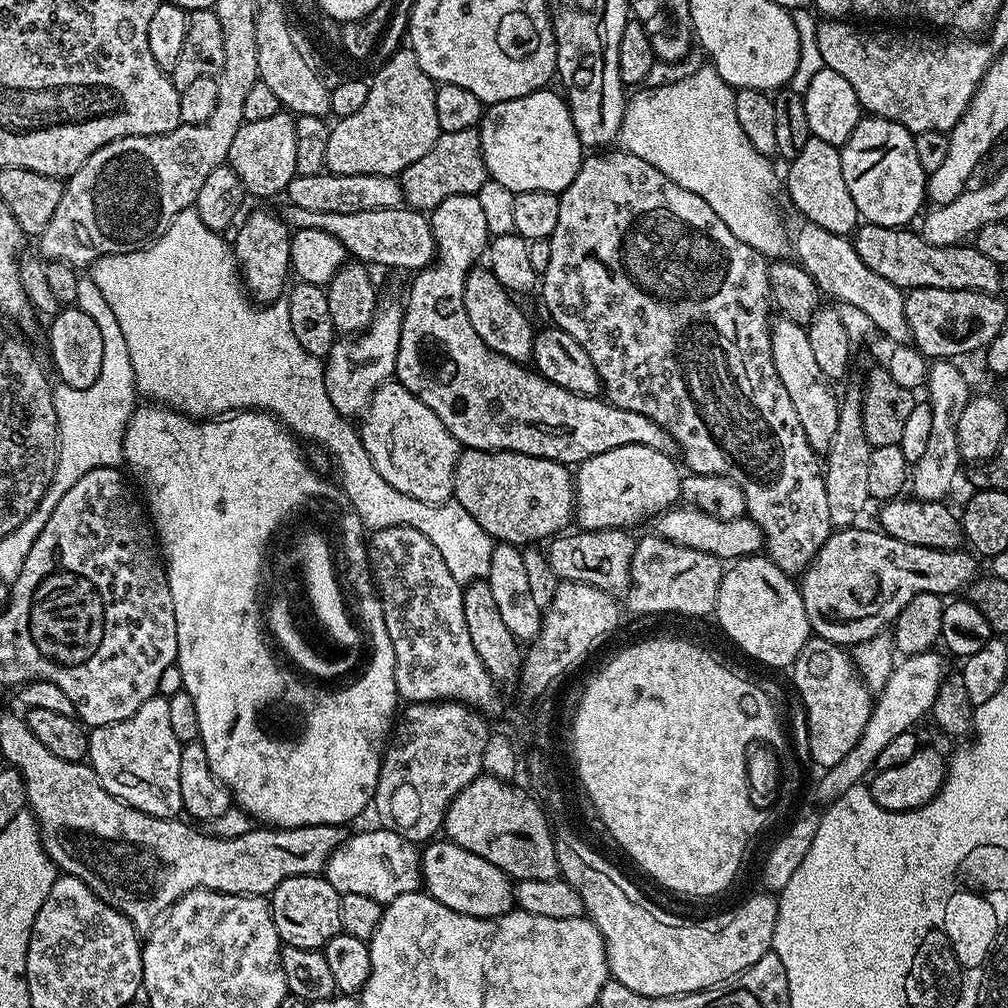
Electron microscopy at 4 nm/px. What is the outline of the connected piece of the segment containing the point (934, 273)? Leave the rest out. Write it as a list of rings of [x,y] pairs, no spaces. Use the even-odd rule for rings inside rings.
[[[861,223],[854,233],[854,245],[859,258],[866,266],[880,274],[894,286],[911,290],[914,288],[953,288],[975,292],[1000,291],[1001,265],[978,254],[975,246],[967,243],[950,246],[928,244],[915,231],[907,227],[887,228],[877,224]]]

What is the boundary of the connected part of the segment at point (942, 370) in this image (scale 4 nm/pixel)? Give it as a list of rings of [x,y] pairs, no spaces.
[[[938,360],[933,361],[929,365],[928,378],[926,381],[926,393],[928,392],[928,395],[926,395],[926,398],[932,408],[931,433],[924,455],[922,455],[916,463],[913,463],[910,470],[912,487],[914,486],[916,490],[915,495],[923,500],[941,501],[945,499],[946,497],[944,496],[949,492],[960,468],[960,464],[962,465],[962,457],[957,440],[957,424],[962,411],[965,410],[966,404],[969,402],[969,398],[972,395],[972,389],[969,388],[968,382],[959,368],[953,364],[955,363],[950,360]]]

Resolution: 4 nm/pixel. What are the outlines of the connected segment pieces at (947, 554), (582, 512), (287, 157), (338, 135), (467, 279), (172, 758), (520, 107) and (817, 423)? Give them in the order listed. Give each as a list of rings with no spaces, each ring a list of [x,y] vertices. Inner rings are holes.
[[[853,526],[833,531],[832,537],[818,550],[798,580],[802,606],[806,610],[808,627],[817,637],[841,646],[853,646],[883,633],[902,614],[910,598],[918,594],[934,594],[945,598],[955,597],[976,581],[977,557],[968,550],[934,550],[926,546],[914,546],[914,542],[902,542],[887,536],[882,530]]]
[[[620,446],[614,447],[612,450],[608,450],[603,454],[592,455],[590,459],[586,459],[583,463],[577,465],[574,472],[574,487],[576,489],[576,507],[574,509],[574,520],[575,523],[583,531],[596,531],[598,529],[606,528],[631,528],[630,526],[638,524],[644,521],[646,518],[653,519],[658,516],[665,509],[673,507],[680,500],[681,482],[683,480],[682,470],[680,472],[676,460],[665,454],[660,450],[651,449],[650,446]]]
[[[276,110],[271,114],[265,114],[262,122],[246,122],[238,130],[238,134],[234,134],[234,142],[230,142],[230,150],[228,151],[228,159],[226,161],[229,168],[234,170],[234,174],[238,174],[238,178],[242,178],[242,186],[245,193],[256,196],[276,196],[292,179],[297,179],[295,168],[295,158],[297,157],[297,139],[295,138],[295,119],[287,111]]]
[[[404,46],[377,70],[376,77],[371,77],[366,103],[355,114],[341,116],[331,125],[324,168],[333,176],[404,173],[440,137],[435,93],[436,84],[418,66],[411,47]]]
[[[474,266],[464,277],[464,305],[470,326],[474,326],[478,338],[482,338],[490,350],[517,362],[531,361],[534,328],[528,325],[523,310],[512,301],[513,293],[504,288],[488,266],[480,267]]]
[[[157,694],[142,702],[130,718],[91,729],[88,732],[87,763],[107,792],[146,814],[170,820],[182,812],[182,786],[178,786],[181,747],[170,726],[168,701]]]
[[[552,91],[531,92],[522,98],[491,105],[478,125],[488,175],[491,179],[502,182],[506,190],[515,193],[542,190],[559,194],[566,190],[566,186],[570,186],[570,182],[574,182],[574,174],[578,174],[582,159],[582,145],[574,130],[567,99],[559,91],[558,93]]]
[[[783,318],[773,319],[770,327],[774,366],[782,378],[782,386],[786,386],[786,394],[790,394],[790,402],[794,402],[794,410],[798,410],[798,422],[802,422],[808,445],[817,454],[827,453],[828,443],[834,438],[834,430],[838,430],[841,401],[832,393],[833,385],[822,374],[814,359],[807,327]]]

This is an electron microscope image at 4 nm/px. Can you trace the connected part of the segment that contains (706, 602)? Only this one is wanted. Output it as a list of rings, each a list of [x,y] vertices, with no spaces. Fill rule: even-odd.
[[[655,534],[639,537],[632,559],[632,585],[626,593],[628,608],[640,616],[656,616],[659,612],[677,612],[680,616],[715,613],[720,579],[725,571],[720,558],[702,550],[678,546]]]

